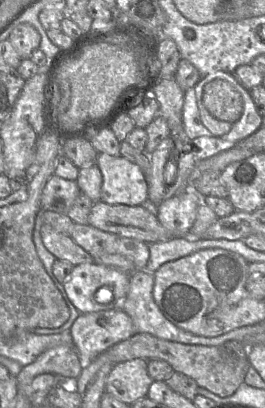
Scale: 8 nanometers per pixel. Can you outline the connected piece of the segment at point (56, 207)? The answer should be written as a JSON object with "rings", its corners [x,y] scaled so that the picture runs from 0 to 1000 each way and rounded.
{"rings":[[[200,429],[158,471],[155,510],[253,527],[302,473],[287,444]]]}

